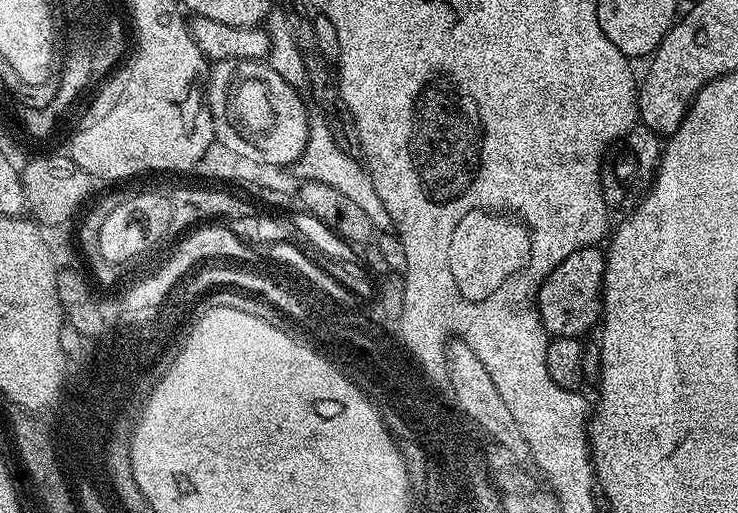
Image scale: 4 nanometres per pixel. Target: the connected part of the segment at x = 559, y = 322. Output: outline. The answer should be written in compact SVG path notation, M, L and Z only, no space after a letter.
M575 252L564 268L556 268L556 276L546 277L536 296L536 310L549 337L576 337L580 328L588 328L596 316L596 292L600 292L600 256L596 252Z

